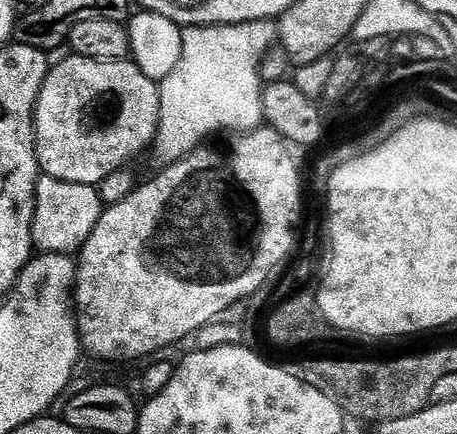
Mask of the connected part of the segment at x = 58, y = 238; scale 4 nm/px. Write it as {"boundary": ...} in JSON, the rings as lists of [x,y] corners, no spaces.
{"boundary":[[[40,177],[35,185],[35,211],[31,225],[31,245],[45,254],[74,255],[89,240],[97,220],[103,215],[105,203],[94,186],[73,184],[56,178]]]}

